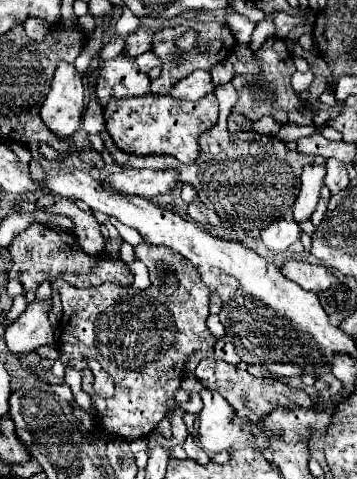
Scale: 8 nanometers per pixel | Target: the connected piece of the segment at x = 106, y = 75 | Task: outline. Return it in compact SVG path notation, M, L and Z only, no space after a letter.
M120 55L102 63L96 93L98 103L104 107L112 99L140 97L150 93L150 79L138 69L138 65L134 65L134 59L124 59Z

